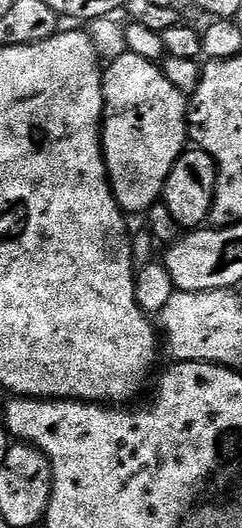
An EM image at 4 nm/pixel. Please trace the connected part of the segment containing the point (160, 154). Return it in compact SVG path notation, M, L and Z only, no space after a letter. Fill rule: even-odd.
M129 51L105 66L102 94L106 100L102 155L106 158L110 192L118 200L119 209L127 214L145 214L159 204L172 167L187 148L187 98L168 83L155 62Z

